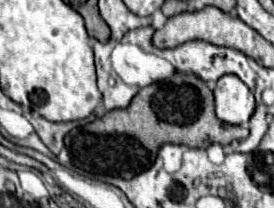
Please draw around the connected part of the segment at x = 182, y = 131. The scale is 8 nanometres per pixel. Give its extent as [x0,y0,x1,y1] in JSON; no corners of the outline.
[66,73,242,179]

